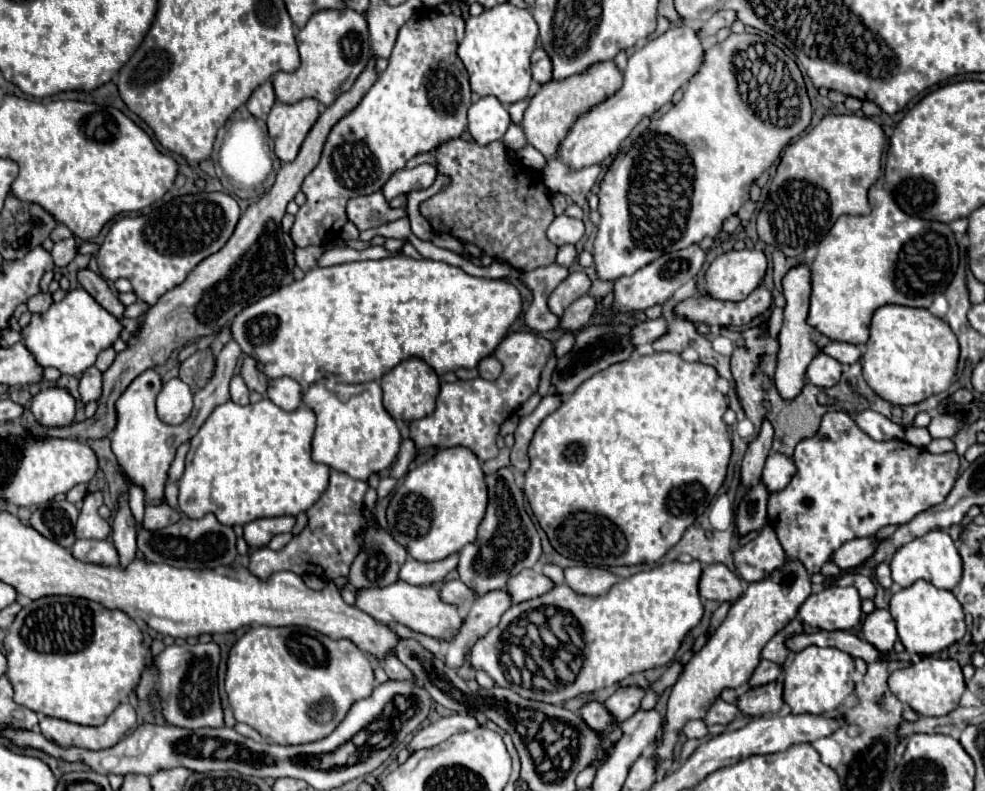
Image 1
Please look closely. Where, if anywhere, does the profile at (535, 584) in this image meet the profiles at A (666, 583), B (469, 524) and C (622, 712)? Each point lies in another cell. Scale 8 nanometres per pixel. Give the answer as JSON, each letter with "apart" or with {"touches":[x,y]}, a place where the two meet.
{"A":{"touches":[534,597]},"B":"apart","C":"apart"}

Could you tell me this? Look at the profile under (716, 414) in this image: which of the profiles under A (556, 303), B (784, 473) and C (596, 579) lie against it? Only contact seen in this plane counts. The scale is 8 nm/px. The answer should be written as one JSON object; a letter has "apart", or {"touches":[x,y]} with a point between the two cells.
{"A":"apart","B":"apart","C":{"touches":[594,566]}}

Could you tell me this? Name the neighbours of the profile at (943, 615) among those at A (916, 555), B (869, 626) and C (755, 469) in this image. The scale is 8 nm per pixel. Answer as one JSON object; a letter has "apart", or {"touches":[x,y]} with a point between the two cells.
{"A":{"touches":[926,580]},"B":{"touches":[894,622]},"C":"apart"}

